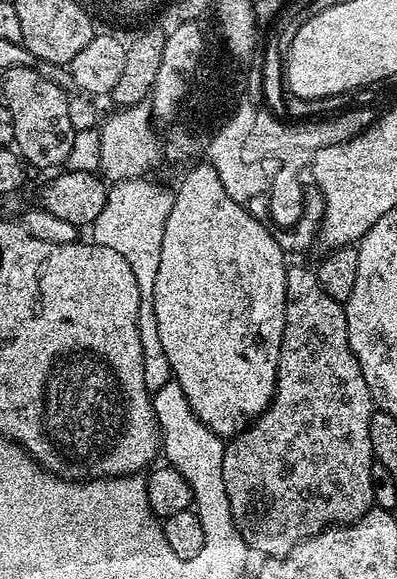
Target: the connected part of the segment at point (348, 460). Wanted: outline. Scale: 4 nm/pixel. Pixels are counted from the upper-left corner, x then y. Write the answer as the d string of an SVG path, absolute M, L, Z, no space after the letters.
M292 264L285 279L287 302L285 303L285 327L283 342L279 352L279 367L275 371L275 394L271 396L271 404L264 413L255 418L241 433L236 433L223 446L223 475L225 491L228 492L229 507L235 517L235 526L243 534L244 541L252 550L263 553L264 558L283 557L293 547L297 547L306 537L333 525L350 525L359 517L366 515L375 504L373 479L370 478L370 467L373 462L371 440L369 439L369 423L373 412L371 392L365 383L365 375L361 375L361 367L349 347L349 331L347 330L347 311L340 302L325 295L319 286L315 269L306 269L303 265Z

